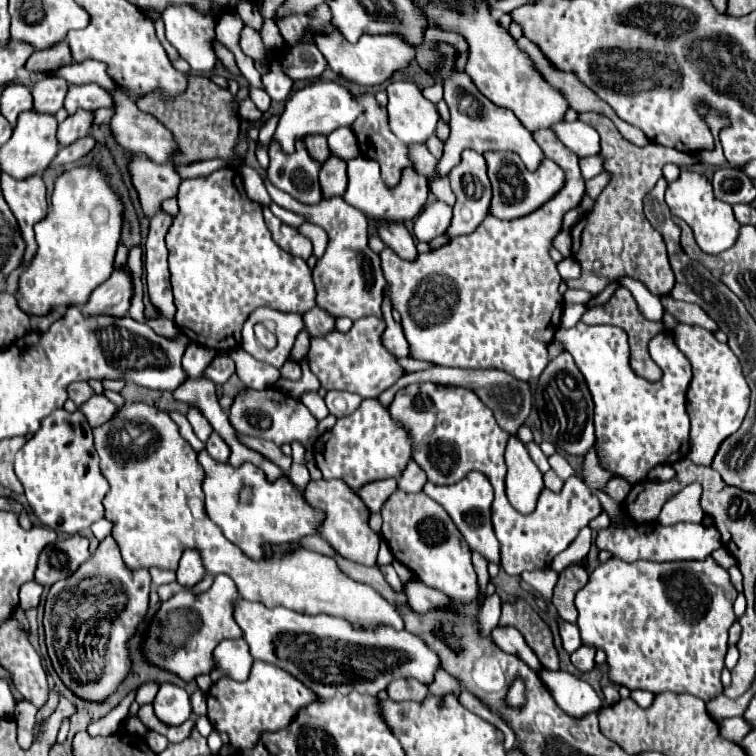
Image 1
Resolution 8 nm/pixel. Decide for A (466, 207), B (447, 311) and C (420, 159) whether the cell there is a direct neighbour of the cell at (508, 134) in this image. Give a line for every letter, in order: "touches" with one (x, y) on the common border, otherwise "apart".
A: touches (460, 158)
B: touches (537, 144)
C: touches (434, 168)

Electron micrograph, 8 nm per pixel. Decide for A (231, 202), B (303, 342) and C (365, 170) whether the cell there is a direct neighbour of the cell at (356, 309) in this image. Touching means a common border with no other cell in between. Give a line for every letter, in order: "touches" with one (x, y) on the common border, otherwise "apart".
A: touches (314, 288)
B: apart
C: touches (359, 211)

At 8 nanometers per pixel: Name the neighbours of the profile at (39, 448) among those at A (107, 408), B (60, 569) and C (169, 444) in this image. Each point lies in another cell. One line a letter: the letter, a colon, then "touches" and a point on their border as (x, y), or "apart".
A: touches (84, 416)
B: touches (74, 533)
C: touches (100, 471)

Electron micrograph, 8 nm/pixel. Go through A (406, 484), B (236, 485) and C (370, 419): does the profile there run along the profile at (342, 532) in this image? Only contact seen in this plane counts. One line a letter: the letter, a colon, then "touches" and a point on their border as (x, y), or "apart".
A: apart
B: touches (315, 509)
C: touches (342, 480)

